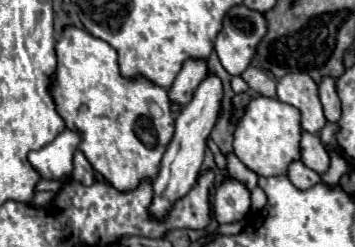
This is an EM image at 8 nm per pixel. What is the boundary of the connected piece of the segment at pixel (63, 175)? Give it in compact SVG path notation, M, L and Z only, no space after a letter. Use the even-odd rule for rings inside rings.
M64 129L52 143L48 143L38 151L32 151L28 159L44 179L64 181L70 177L74 149L78 149L78 145L80 145L78 133Z

